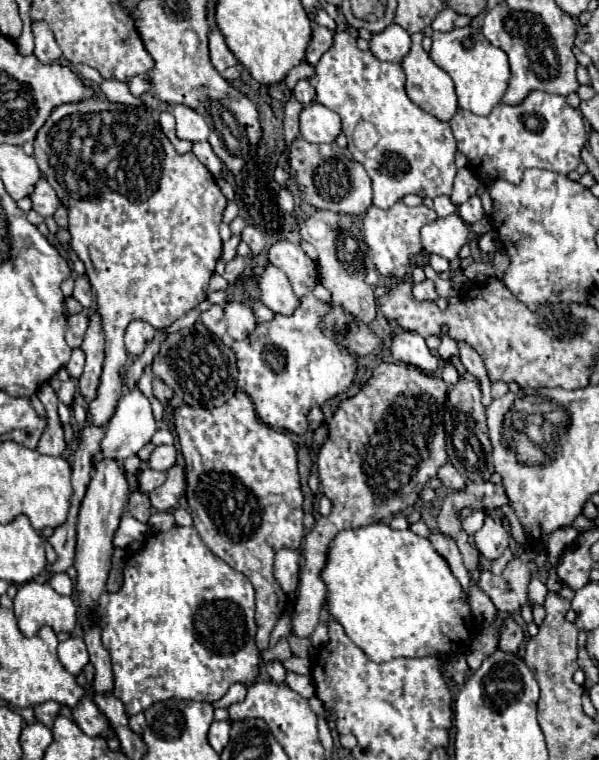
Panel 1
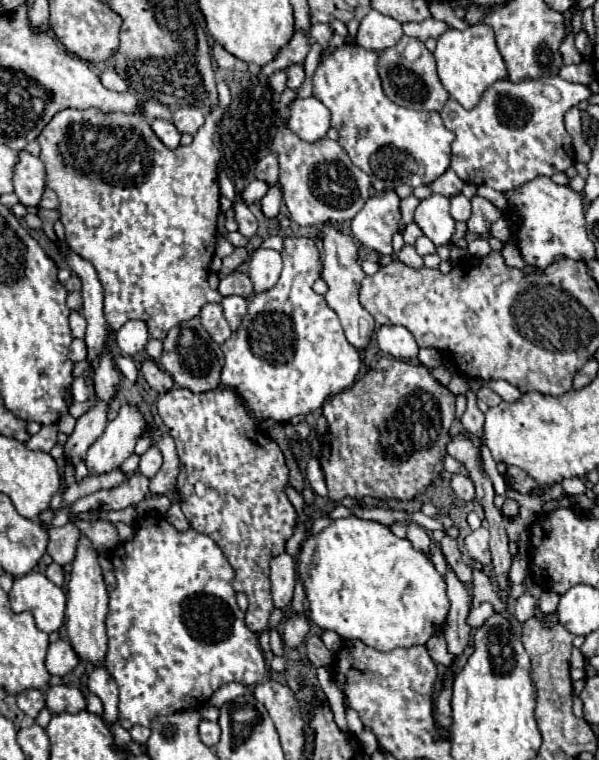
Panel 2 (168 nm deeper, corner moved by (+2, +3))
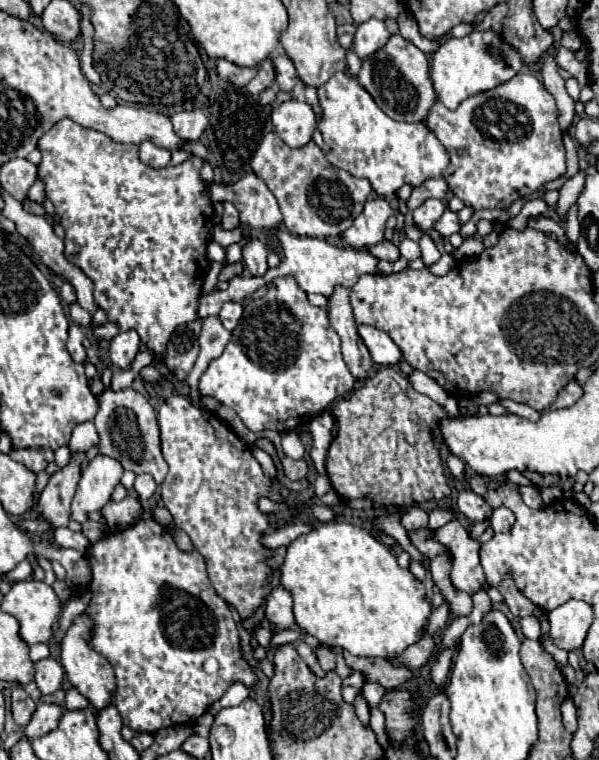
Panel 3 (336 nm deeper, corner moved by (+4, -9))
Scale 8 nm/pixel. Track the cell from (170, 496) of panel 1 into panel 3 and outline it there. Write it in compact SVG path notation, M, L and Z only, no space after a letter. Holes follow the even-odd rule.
M106 388L100 394L100 410L94 418L94 426L100 436L98 454L120 460L122 468L142 470L146 474L152 474L156 484L162 484L164 476L168 474L168 464L162 458L160 428L158 428L154 408L140 392L136 392L134 388L124 388L118 392Z

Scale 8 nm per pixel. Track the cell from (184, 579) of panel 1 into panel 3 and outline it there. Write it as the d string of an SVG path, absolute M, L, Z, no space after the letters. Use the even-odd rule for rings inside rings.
M140 518L136 524L92 544L88 550L88 566L92 572L88 584L90 604L84 610L92 620L88 644L102 654L116 672L118 700L114 700L114 706L118 708L124 726L148 734L156 734L160 728L176 724L192 726L212 702L222 698L230 684L242 682L252 688L256 674L242 658L238 626L226 602L212 588L200 552L182 552L162 524L154 518ZM208 658L218 662L216 672L204 670Z

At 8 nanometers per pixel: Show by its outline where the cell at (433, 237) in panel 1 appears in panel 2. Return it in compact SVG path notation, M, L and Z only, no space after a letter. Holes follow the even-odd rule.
M432 194L420 202L414 222L422 228L424 236L434 242L434 246L450 244L452 234L456 232L456 222L450 216L450 200L440 194Z

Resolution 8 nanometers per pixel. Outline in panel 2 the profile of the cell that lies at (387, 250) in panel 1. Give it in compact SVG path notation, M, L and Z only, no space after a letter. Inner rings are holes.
M386 190L382 194L368 198L364 208L352 218L352 236L382 256L392 256L392 236L402 230L404 230L404 224L400 214L400 198L394 190Z

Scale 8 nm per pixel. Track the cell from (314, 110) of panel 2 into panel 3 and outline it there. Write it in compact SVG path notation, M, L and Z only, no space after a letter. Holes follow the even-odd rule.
M288 100L278 104L272 110L272 126L274 132L290 146L300 148L312 140L312 132L316 128L316 118L312 108L300 100Z

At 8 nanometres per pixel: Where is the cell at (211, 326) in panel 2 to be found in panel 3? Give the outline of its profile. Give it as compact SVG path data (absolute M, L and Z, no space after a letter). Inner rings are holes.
M208 316L202 320L202 332L198 340L200 340L200 356L186 380L186 384L190 386L190 400L194 402L200 400L198 378L208 368L208 362L224 352L224 346L230 342L230 332L222 326L222 322L216 316Z

